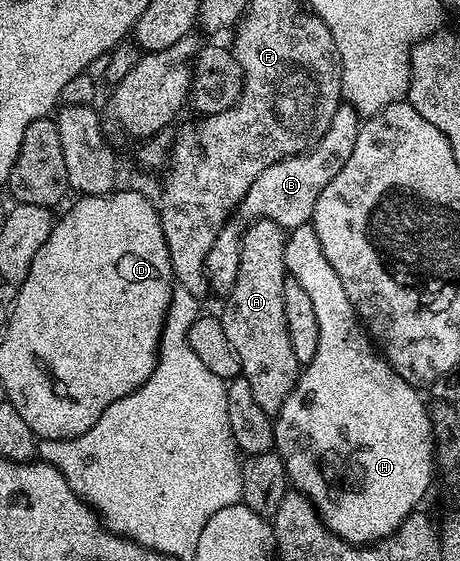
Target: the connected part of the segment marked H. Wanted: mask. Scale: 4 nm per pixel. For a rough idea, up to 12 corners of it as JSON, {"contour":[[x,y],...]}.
{"contour":[[311,223],[284,264],[318,349],[274,417],[289,484],[371,545],[437,474],[430,407]]}

